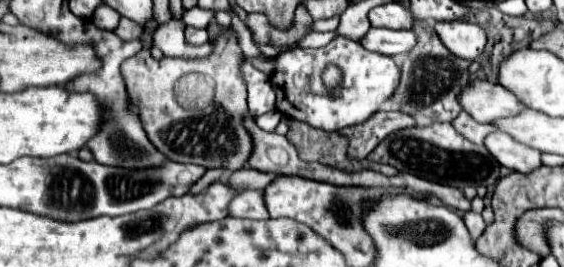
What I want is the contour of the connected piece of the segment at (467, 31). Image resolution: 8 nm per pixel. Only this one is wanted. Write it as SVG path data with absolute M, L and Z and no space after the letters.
M444 21L436 23L436 33L442 43L462 59L476 59L486 45L486 33L480 25L468 21Z

